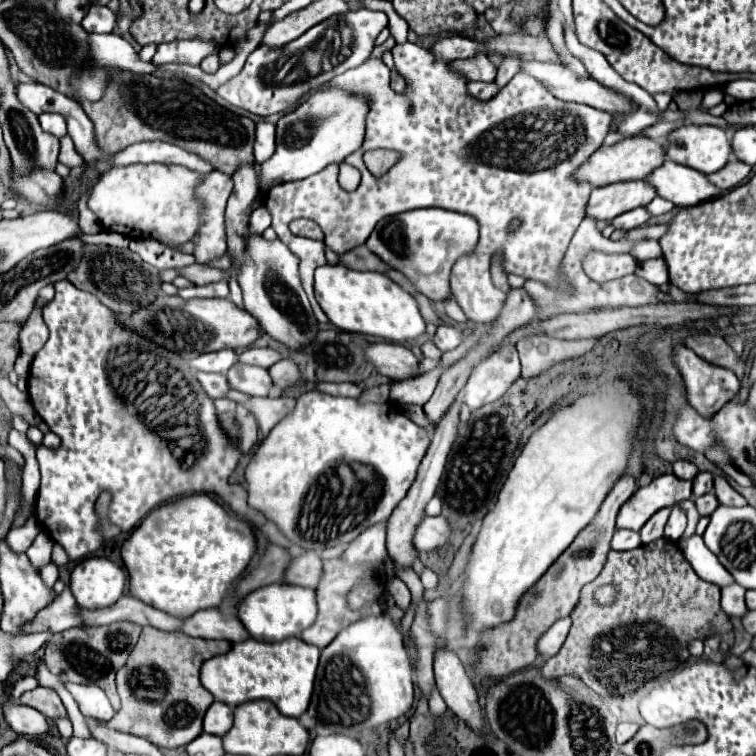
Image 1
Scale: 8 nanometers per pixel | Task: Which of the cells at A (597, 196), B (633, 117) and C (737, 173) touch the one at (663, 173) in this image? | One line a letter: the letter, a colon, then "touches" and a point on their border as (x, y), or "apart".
A: touches (653, 186)
B: apart
C: touches (715, 183)

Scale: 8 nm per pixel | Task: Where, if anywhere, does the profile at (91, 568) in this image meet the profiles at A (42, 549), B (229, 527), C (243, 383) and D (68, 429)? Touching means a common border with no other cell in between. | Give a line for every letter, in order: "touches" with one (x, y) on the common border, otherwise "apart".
A: apart
B: touches (127, 578)
C: apart
D: touches (87, 556)

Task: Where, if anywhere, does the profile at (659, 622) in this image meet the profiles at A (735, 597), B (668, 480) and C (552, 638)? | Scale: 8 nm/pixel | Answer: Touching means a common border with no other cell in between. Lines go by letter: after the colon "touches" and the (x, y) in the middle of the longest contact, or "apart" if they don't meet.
A: touches (720, 603)
B: touches (627, 528)
C: touches (564, 640)

